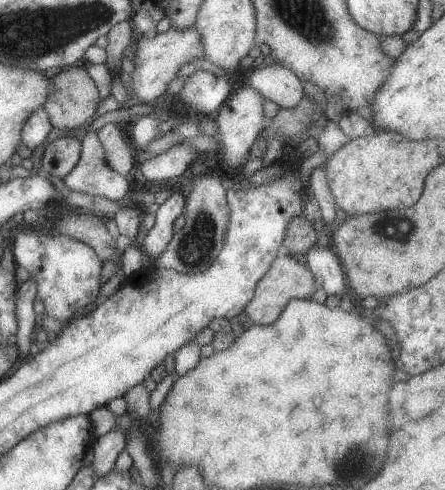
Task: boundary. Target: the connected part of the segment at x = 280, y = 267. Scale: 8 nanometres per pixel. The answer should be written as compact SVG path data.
M281 253L274 259L262 279L256 283L254 296L248 301L243 312L256 325L271 325L292 299L310 299L312 293L318 289L312 273L302 263Z

